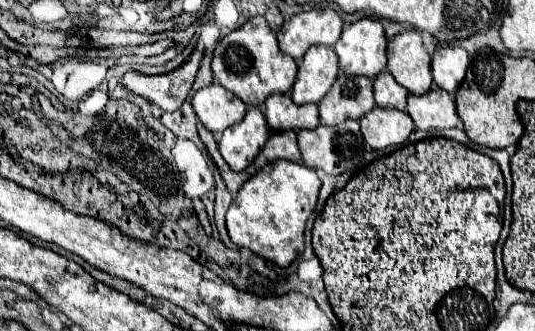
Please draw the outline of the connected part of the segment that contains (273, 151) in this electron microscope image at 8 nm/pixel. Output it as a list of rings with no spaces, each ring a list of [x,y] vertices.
[[[274,132],[264,150],[258,154],[256,158],[256,166],[262,168],[264,164],[272,162],[272,160],[278,160],[278,158],[284,158],[284,160],[290,160],[290,162],[302,162],[302,154],[298,150],[298,140],[296,140],[296,132]]]

